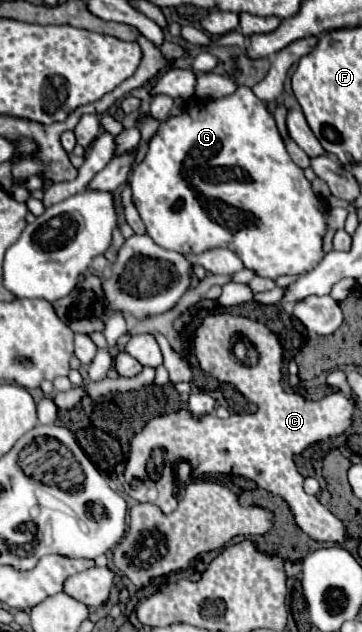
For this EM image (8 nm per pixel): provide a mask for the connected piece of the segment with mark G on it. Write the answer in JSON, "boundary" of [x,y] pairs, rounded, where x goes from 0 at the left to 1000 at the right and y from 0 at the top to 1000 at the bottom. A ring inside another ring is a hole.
{"boundary":[[[663,136],[646,149],[619,152],[619,155],[597,155],[597,158],[525,155],[497,184],[453,190],[442,196],[436,209],[425,212],[425,218],[414,222],[414,231],[409,231],[409,241],[403,241],[398,253],[370,266],[370,275],[359,278],[359,294],[365,294],[365,320],[381,332],[392,351],[403,354],[409,373],[459,396],[519,402],[519,399],[569,399],[569,396],[586,396],[586,392],[630,392],[674,415],[674,424],[696,427],[718,440],[746,440],[746,443],[762,443],[773,437],[845,434],[845,430],[867,427],[884,418],[884,411],[895,408],[890,377],[901,373],[901,358],[906,358],[901,354],[901,320],[862,304],[862,294],[840,282],[834,266],[818,263],[807,256],[807,250],[796,247],[790,231],[779,225],[779,215],[762,203],[762,193],[757,193],[751,180],[696,149],[696,142],[680,139],[680,136]]]}

